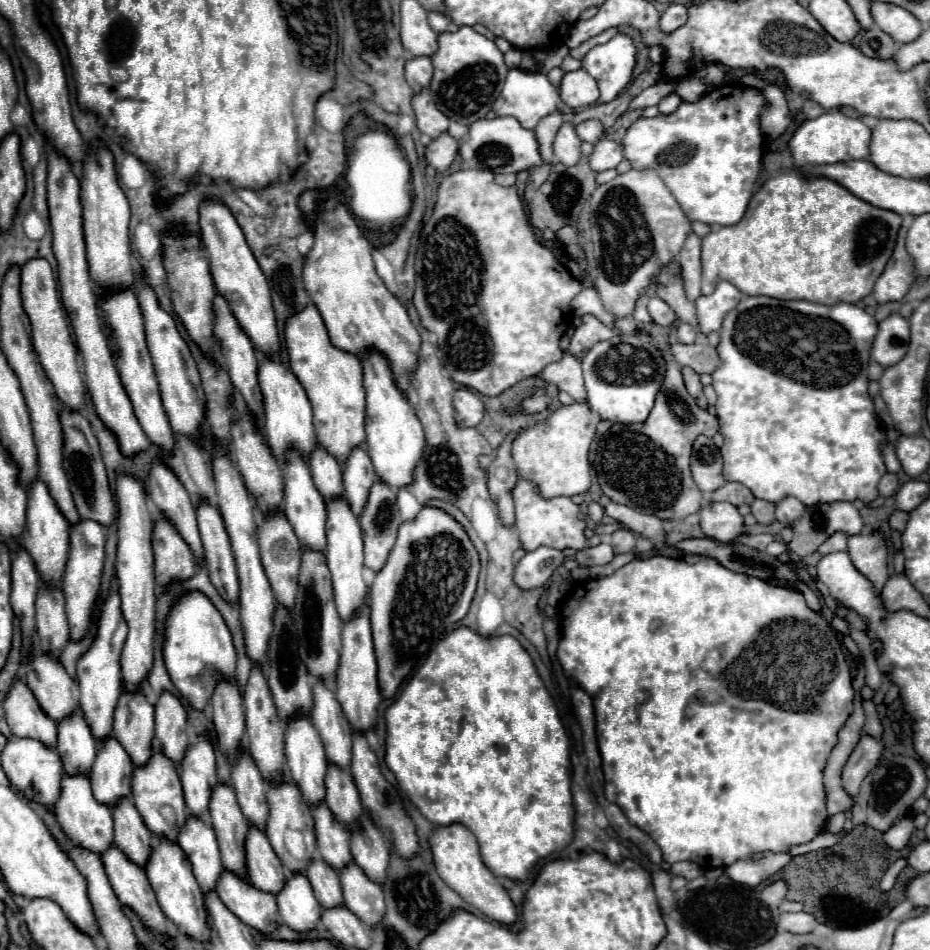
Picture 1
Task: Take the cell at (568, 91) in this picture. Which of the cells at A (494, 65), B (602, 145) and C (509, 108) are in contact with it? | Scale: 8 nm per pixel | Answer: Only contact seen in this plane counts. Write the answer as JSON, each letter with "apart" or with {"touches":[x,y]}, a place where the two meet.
{"A":"apart","B":"apart","C":{"touches":[563,100]}}

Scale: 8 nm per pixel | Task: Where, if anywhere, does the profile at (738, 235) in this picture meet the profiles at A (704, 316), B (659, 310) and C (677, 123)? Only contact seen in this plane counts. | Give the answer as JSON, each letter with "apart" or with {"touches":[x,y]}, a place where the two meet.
{"A":{"touches":[727,281]},"B":"apart","C":{"touches":[742,215]}}

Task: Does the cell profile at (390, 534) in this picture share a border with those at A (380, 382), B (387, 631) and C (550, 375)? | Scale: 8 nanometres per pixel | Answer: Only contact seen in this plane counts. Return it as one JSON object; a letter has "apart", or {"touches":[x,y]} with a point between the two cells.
{"A":{"touches":[386,485]},"B":{"touches":[390,551]},"C":"apart"}

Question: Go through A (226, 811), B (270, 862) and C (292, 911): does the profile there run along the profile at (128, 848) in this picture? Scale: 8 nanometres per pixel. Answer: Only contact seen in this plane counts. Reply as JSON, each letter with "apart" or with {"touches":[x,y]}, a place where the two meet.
{"A":"apart","B":"apart","C":"apart"}

